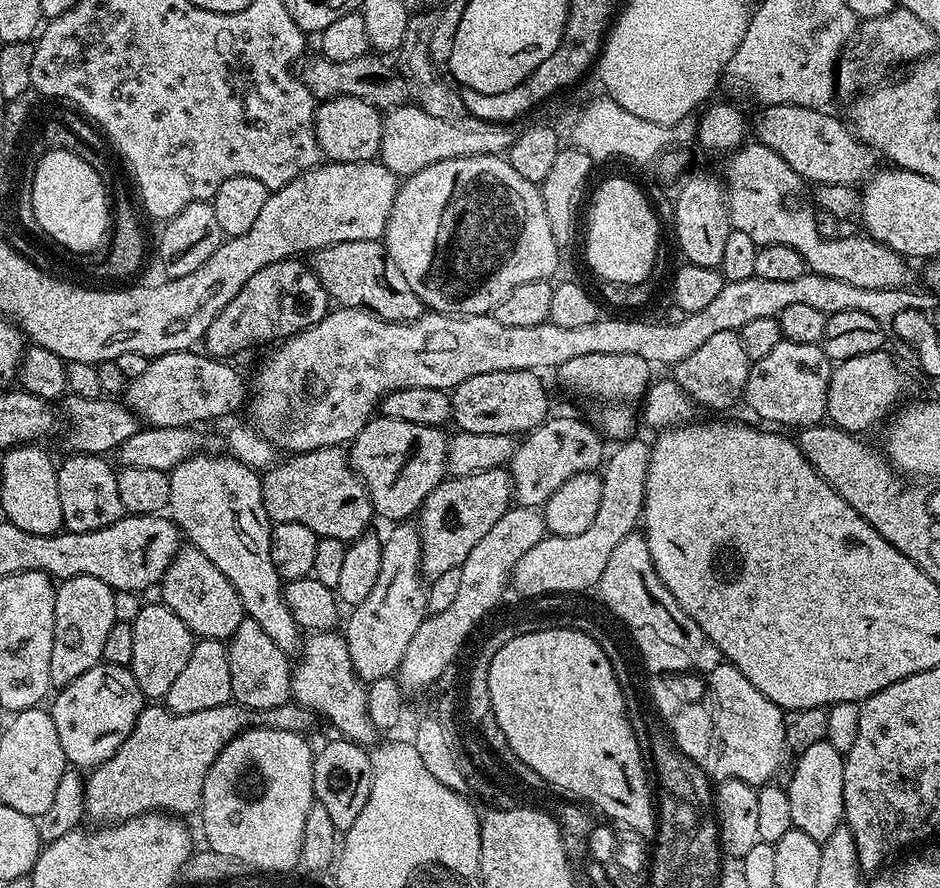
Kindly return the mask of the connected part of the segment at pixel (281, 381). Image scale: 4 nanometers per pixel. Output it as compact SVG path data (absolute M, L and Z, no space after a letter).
M805 271L804 276L794 278L794 282L769 282L766 278L757 276L751 276L742 282L726 282L705 309L687 313L682 322L678 322L678 326L658 324L651 319L607 318L590 322L590 326L573 328L551 322L538 326L502 326L502 322L498 322L492 314L445 316L442 312L433 311L403 324L384 320L364 308L336 306L325 314L322 322L283 339L276 346L278 348L273 347L270 350L273 351L256 372L254 392L252 394L251 391L248 407L250 406L250 412L256 420L256 430L279 451L286 450L285 453L295 454L315 448L334 448L355 440L362 426L373 419L384 397L394 390L406 390L414 386L451 390L466 382L466 378L474 378L474 374L490 374L498 370L555 370L562 366L562 362L570 362L570 358L579 358L582 354L638 354L638 358L646 358L653 366L674 366L682 362L682 358L694 354L694 350L698 350L702 342L710 342L713 334L739 330L746 326L746 322L755 322L758 318L779 317L780 312L786 310L786 306L794 306L794 302L831 314L842 310L872 312L874 306L868 300L871 300L870 293L858 286L819 276L817 272Z

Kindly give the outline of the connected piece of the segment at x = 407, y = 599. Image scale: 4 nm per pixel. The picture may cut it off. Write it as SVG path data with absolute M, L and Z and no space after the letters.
M400 522L393 528L396 529L382 540L382 567L378 570L374 590L370 590L370 595L349 611L352 612L349 616L347 613L342 628L356 675L364 682L399 673L406 646L410 646L418 626L422 626L424 617L429 615L426 580L420 570L420 529L412 522Z

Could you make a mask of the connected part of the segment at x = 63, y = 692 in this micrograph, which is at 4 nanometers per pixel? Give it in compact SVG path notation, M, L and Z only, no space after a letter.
M105 662L95 664L86 674L78 674L74 682L59 689L55 695L51 697L50 711L58 730L58 742L62 742L62 754L66 754L69 765L80 770L91 770L110 759L130 730L134 730L138 714L146 707L146 697L131 667Z

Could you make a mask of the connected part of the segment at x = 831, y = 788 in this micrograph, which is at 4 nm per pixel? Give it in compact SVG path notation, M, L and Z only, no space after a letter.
M827 738L814 742L807 750L795 757L792 777L786 781L790 798L790 818L792 827L810 834L810 838L826 841L834 830L845 823L843 804L844 756L830 746Z

